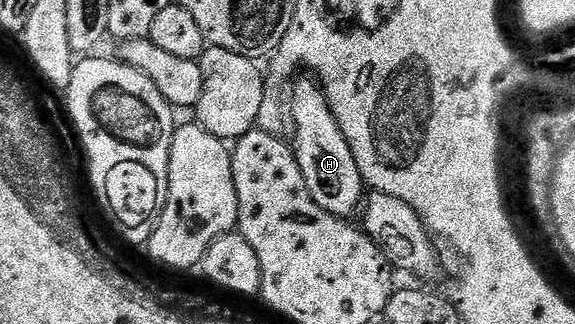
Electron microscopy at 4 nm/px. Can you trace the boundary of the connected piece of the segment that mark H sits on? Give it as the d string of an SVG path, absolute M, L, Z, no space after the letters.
M303 79L292 89L289 119L295 122L295 160L297 165L301 165L301 173L313 201L317 201L321 209L338 215L341 219L350 220L351 214L355 210L356 214L364 202L365 184L357 169L353 149L349 149L349 141L345 141L341 129L335 123L335 116L327 105L327 95L318 82L310 83Z

